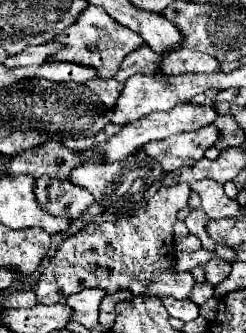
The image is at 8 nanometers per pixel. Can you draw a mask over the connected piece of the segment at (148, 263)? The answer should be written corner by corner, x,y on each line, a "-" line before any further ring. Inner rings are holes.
188,184
162,186
140,210
132,216
94,224
66,238
64,244
50,258
42,272
36,298
40,304
56,304
62,296
80,292
82,288
106,288
110,294
116,290
132,290
134,294
148,296
174,296
188,298
196,280
190,274
176,274
174,270
174,234
176,212
182,210
190,198
-
164,194
164,196
162,196
-
168,208
168,210
166,210

